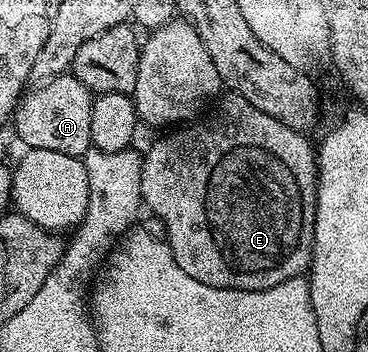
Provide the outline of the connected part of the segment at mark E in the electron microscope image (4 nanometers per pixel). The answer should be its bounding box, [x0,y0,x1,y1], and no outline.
[140,93,318,290]

